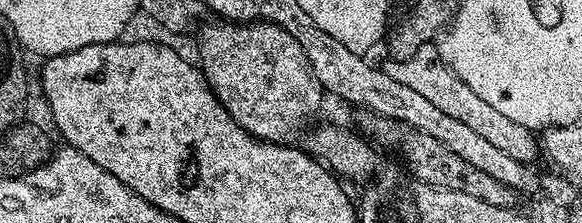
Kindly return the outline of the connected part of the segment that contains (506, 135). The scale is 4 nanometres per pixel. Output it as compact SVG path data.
M436 42L424 43L408 61L386 58L384 62L383 70L387 77L395 77L395 81L423 93L423 97L427 97L427 101L432 101L442 113L448 113L450 117L463 121L463 125L475 129L479 137L487 137L491 145L503 149L503 153L515 157L515 161L532 164L533 158L539 155L538 136L523 125L515 125L515 121L496 111L492 105L487 105L487 101L483 101L483 97L479 97L468 85L463 85L463 81L459 81L455 72L441 59L441 48Z

